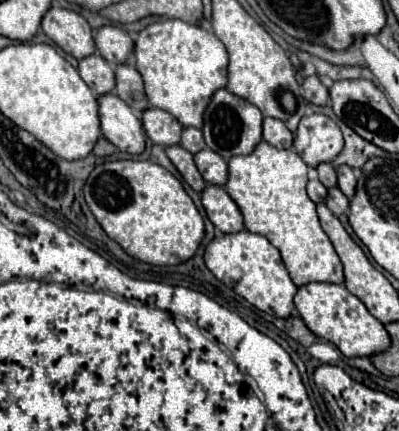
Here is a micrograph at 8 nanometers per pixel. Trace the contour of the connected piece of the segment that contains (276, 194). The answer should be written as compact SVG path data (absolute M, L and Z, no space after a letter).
M260 142L248 156L234 156L230 162L230 178L224 186L238 204L246 230L266 236L282 254L282 260L296 286L310 282L342 284L342 262L320 226L316 204L306 194L308 166L290 148L278 150L268 142Z

